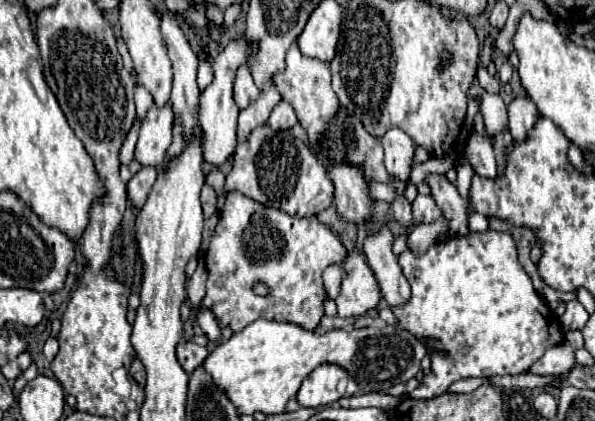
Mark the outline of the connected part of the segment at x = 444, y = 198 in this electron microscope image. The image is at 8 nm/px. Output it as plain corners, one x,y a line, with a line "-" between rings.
433,174
427,178
427,184
431,186
431,196
435,198
439,210
443,212
447,224
449,224
449,234
451,236
469,236
469,200
459,194
459,190
447,182
445,176

